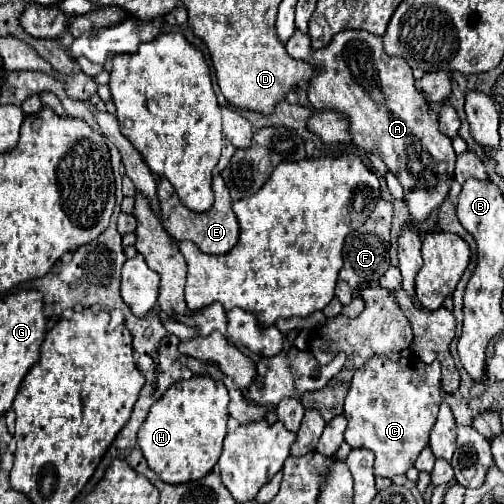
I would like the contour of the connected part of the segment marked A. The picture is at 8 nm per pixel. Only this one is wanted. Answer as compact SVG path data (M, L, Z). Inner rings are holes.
M297 28L295 34L285 42L285 48L291 58L299 58L313 66L321 66L321 72L309 82L309 90L307 90L307 96L313 108L315 110L333 108L335 112L341 112L341 116L349 120L351 142L363 148L365 152L377 154L387 164L391 174L395 174L401 186L407 190L405 202L411 214L411 224L417 226L425 222L433 212L437 212L449 194L457 154L451 146L451 140L439 130L437 114L429 108L425 96L417 92L415 78L409 64L401 58L385 56L381 38L365 30L343 30L333 36L333 40L329 42L329 48L315 50L311 48L309 34L303 34Z

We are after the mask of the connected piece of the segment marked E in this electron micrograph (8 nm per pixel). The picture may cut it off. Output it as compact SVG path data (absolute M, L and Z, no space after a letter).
M219 174L213 178L213 192L215 192L213 208L209 212L197 214L197 212L191 212L189 208L185 208L181 204L181 200L177 198L169 180L161 178L161 182L157 186L157 196L159 196L159 204L161 204L161 214L163 214L163 228L177 242L181 242L181 240L195 242L205 254L227 254L239 240L239 222L237 222L235 212L231 210L229 188L225 186L225 180L221 180Z

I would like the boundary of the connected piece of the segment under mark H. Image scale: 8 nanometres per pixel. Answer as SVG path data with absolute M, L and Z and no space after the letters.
M209 374L193 376L191 380L179 380L173 386L167 388L167 392L151 406L147 420L141 424L137 442L143 450L143 456L149 464L149 468L169 484L181 484L189 480L199 480L205 474L211 472L211 468L217 464L223 448L223 438L227 434L227 404L229 394L221 380L213 380Z

